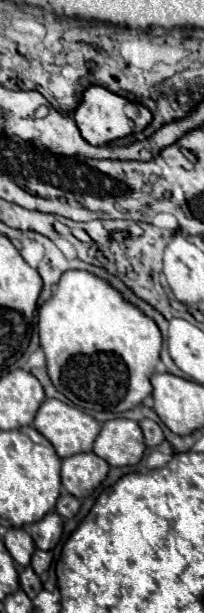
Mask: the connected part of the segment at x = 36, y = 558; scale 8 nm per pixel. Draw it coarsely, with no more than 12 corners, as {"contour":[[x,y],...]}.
{"contour":[[36,551],[32,555],[32,569],[36,575],[48,571],[52,563],[50,551]]}

